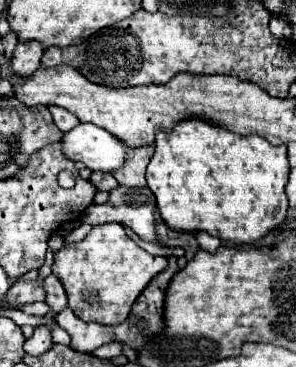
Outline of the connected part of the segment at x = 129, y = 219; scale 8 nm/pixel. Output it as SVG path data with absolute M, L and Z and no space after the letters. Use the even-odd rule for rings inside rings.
M118 187L110 191L110 199L104 205L94 205L86 209L84 221L90 225L120 223L128 225L140 239L160 245L156 235L156 197L148 187Z

